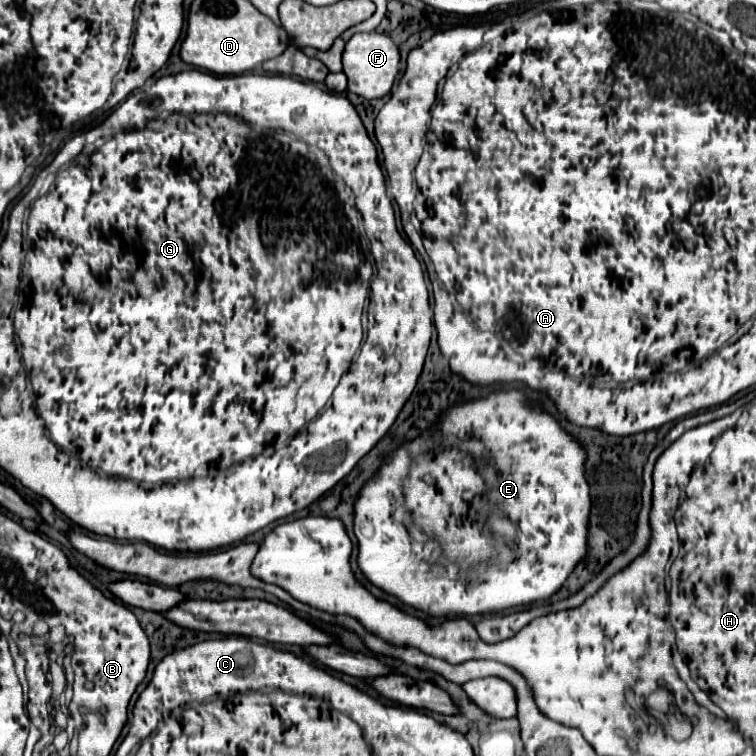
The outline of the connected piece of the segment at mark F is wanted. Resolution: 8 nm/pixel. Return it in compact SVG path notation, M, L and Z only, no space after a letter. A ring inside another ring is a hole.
M354 34L346 44L342 64L344 74L348 76L348 92L354 92L362 98L382 98L390 92L400 70L400 52L398 46L384 34Z

